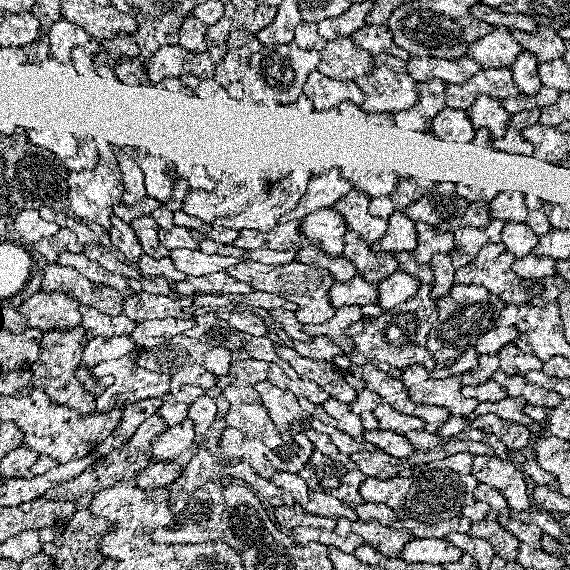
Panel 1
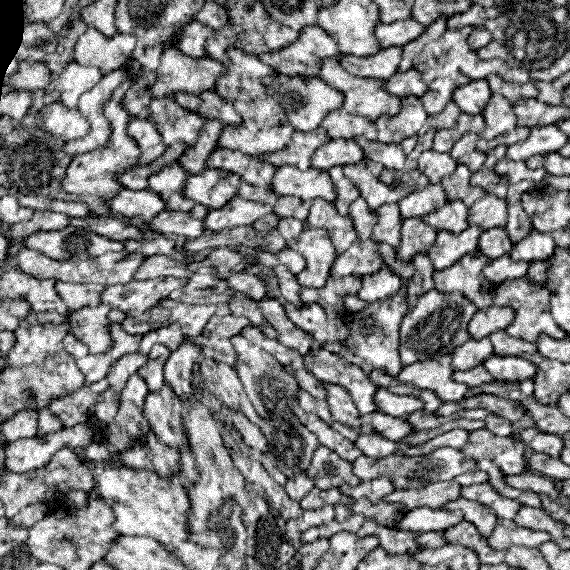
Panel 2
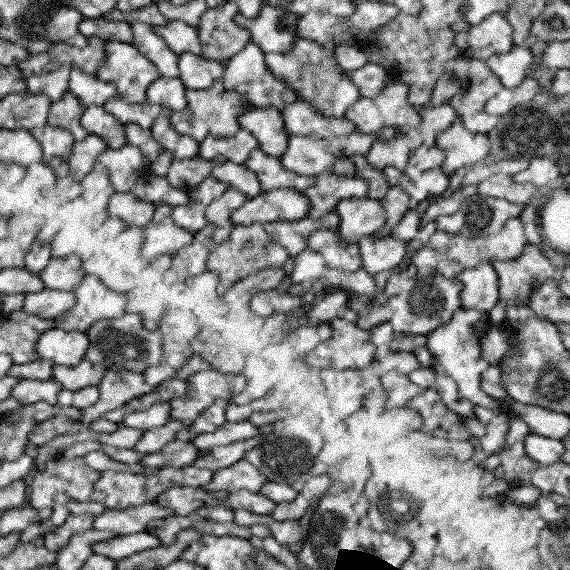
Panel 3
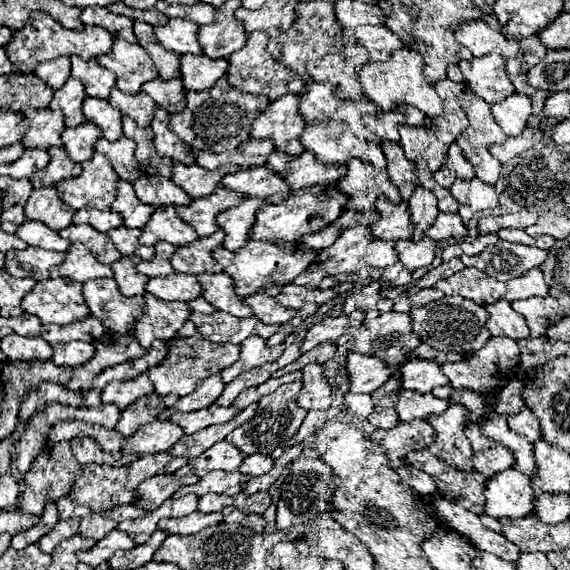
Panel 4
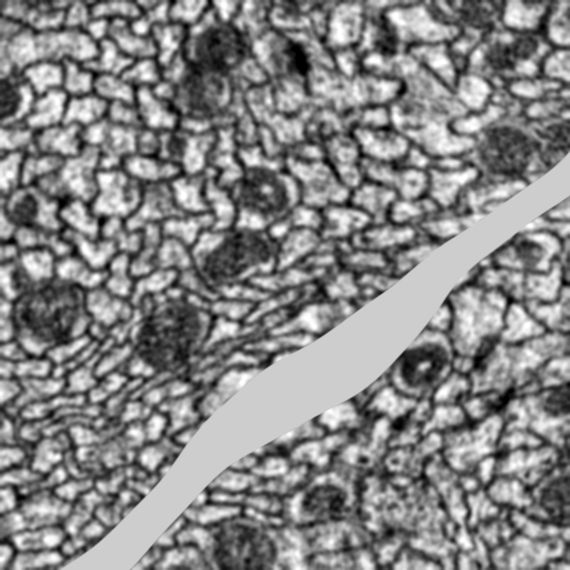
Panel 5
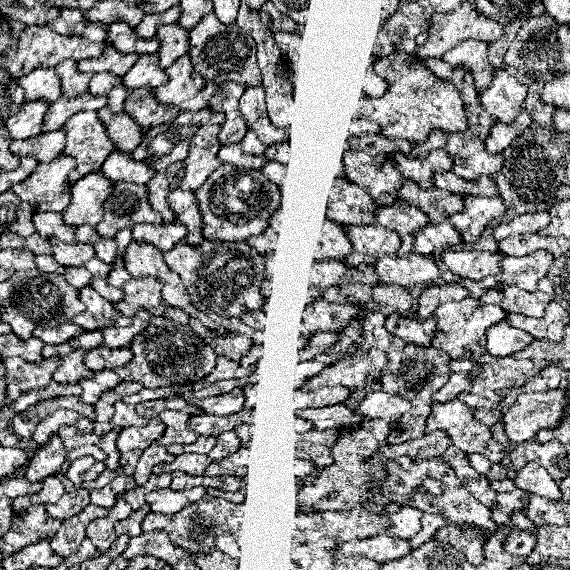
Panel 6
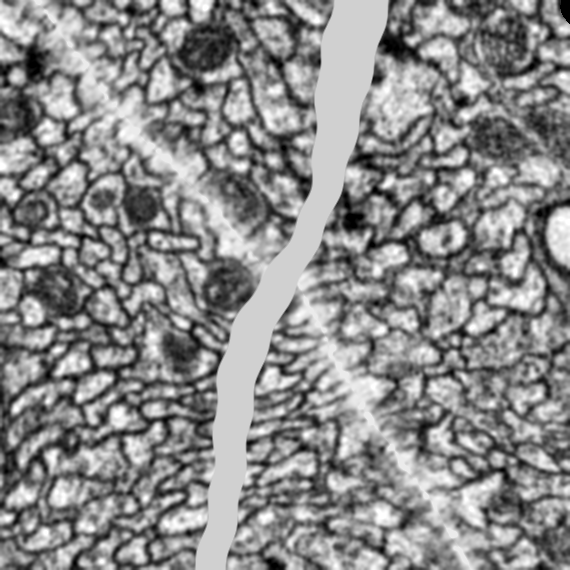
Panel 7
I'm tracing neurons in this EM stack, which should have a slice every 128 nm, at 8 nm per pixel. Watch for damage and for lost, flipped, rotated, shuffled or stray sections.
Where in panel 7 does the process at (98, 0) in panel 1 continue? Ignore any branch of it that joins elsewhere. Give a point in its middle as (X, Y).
(425, 22)

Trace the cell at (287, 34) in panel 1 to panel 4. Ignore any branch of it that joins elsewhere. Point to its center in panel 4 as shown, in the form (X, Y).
(249, 68)

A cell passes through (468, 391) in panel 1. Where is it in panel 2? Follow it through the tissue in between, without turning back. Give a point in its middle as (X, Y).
(475, 377)

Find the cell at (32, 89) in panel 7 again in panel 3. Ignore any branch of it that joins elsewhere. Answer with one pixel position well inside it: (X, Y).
(55, 86)

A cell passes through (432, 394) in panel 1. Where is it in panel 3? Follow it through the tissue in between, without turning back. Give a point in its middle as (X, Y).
(120, 386)

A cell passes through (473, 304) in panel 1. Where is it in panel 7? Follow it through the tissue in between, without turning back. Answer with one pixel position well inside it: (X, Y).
(106, 308)

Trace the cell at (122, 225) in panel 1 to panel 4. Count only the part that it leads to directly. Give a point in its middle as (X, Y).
(447, 225)

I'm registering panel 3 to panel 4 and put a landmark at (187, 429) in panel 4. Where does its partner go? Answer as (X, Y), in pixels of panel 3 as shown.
(203, 448)

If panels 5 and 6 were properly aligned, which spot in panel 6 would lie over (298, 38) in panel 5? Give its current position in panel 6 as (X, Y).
(294, 43)

